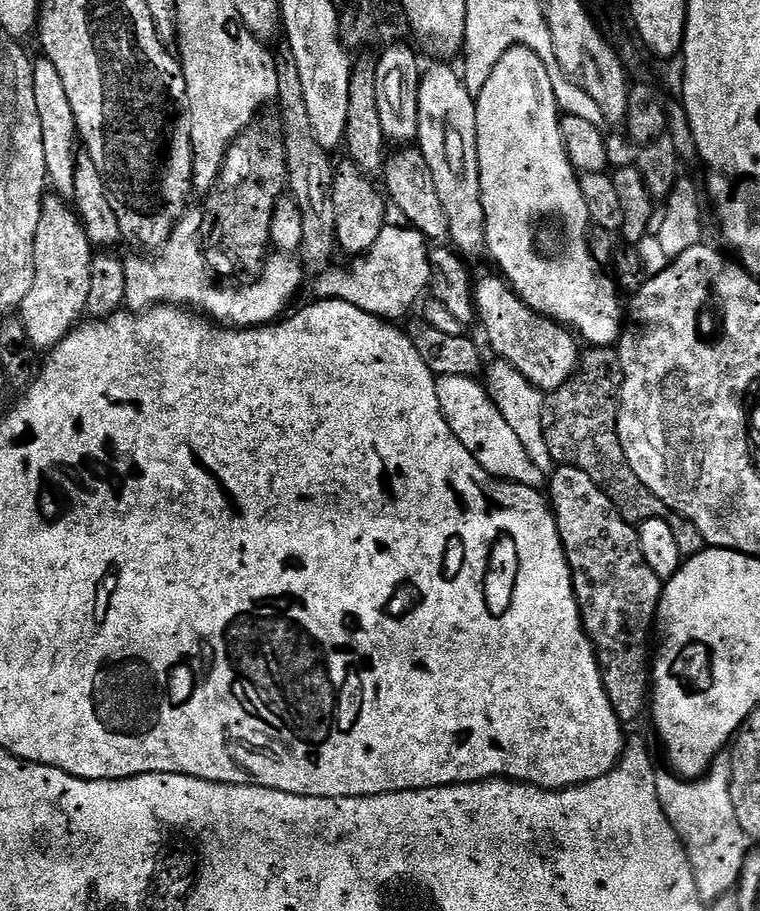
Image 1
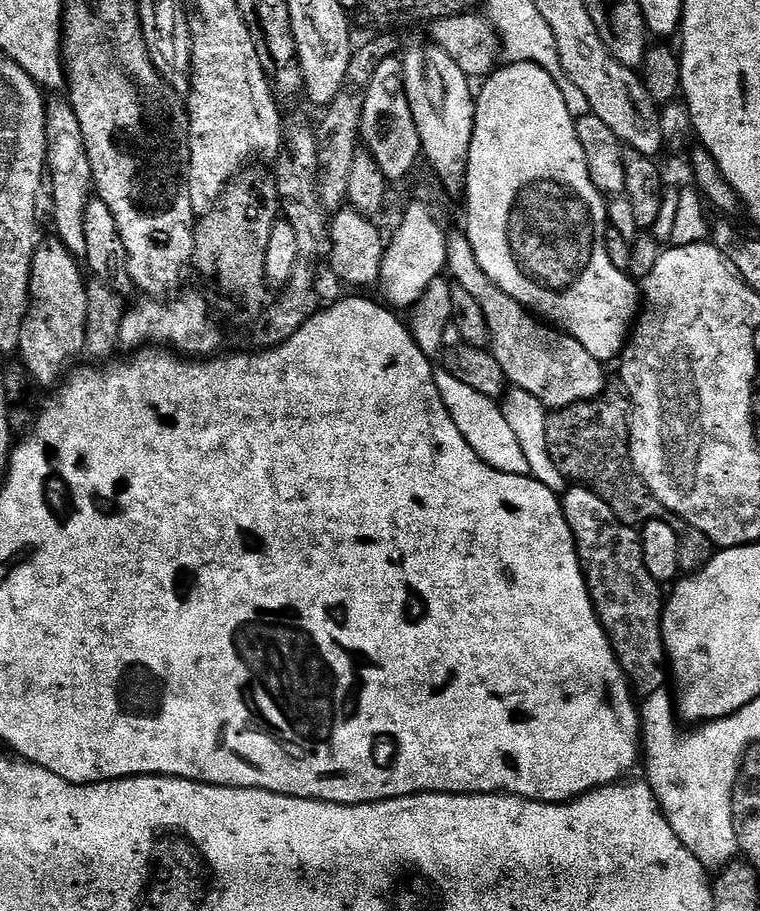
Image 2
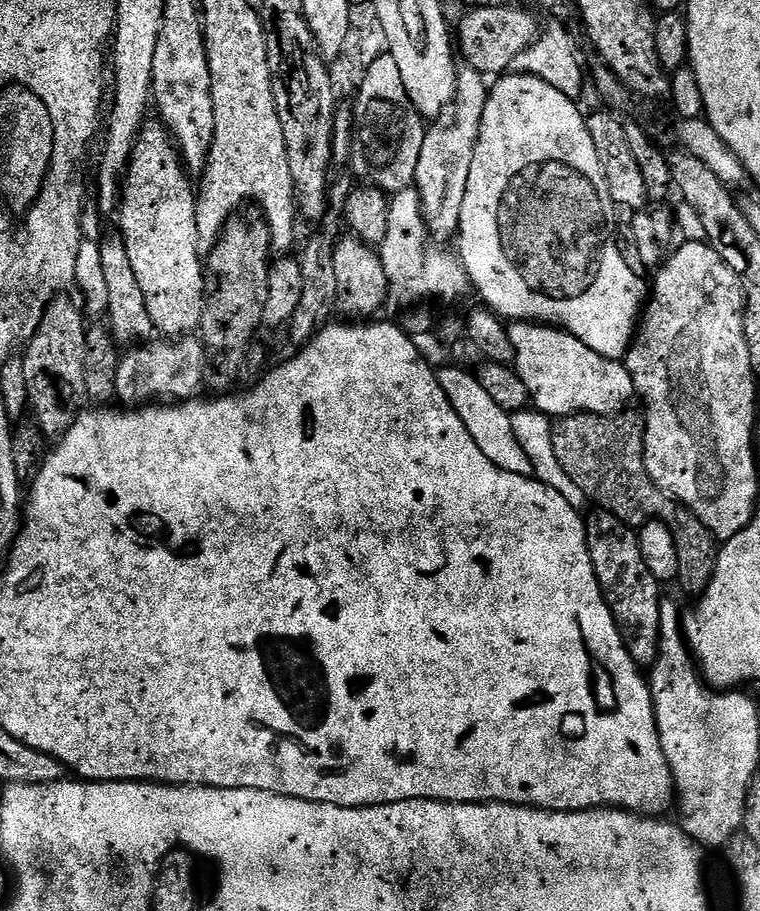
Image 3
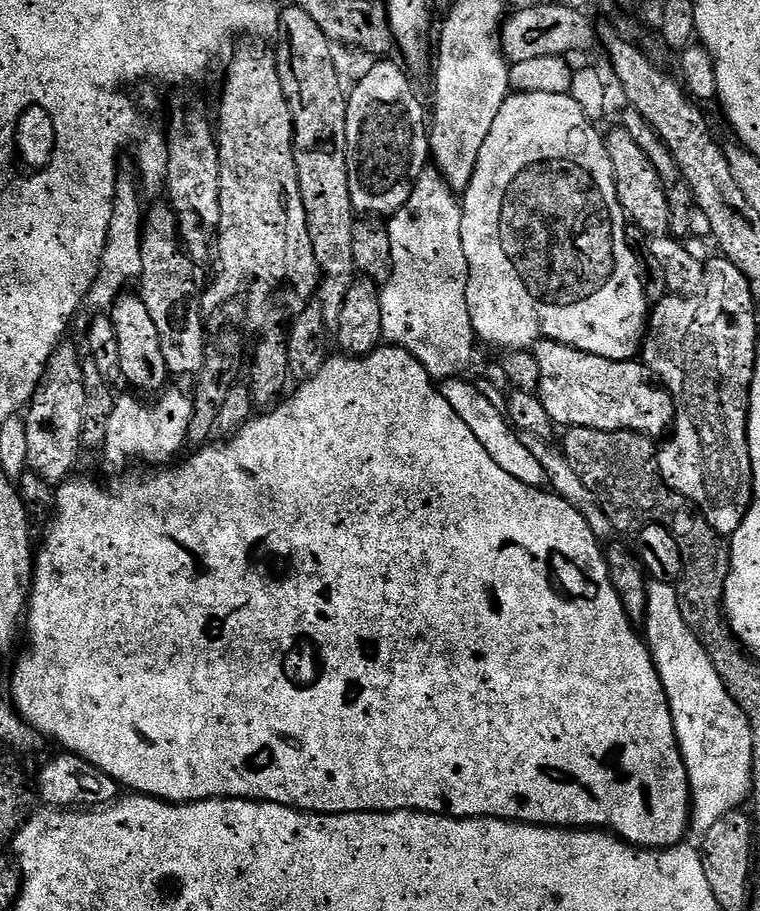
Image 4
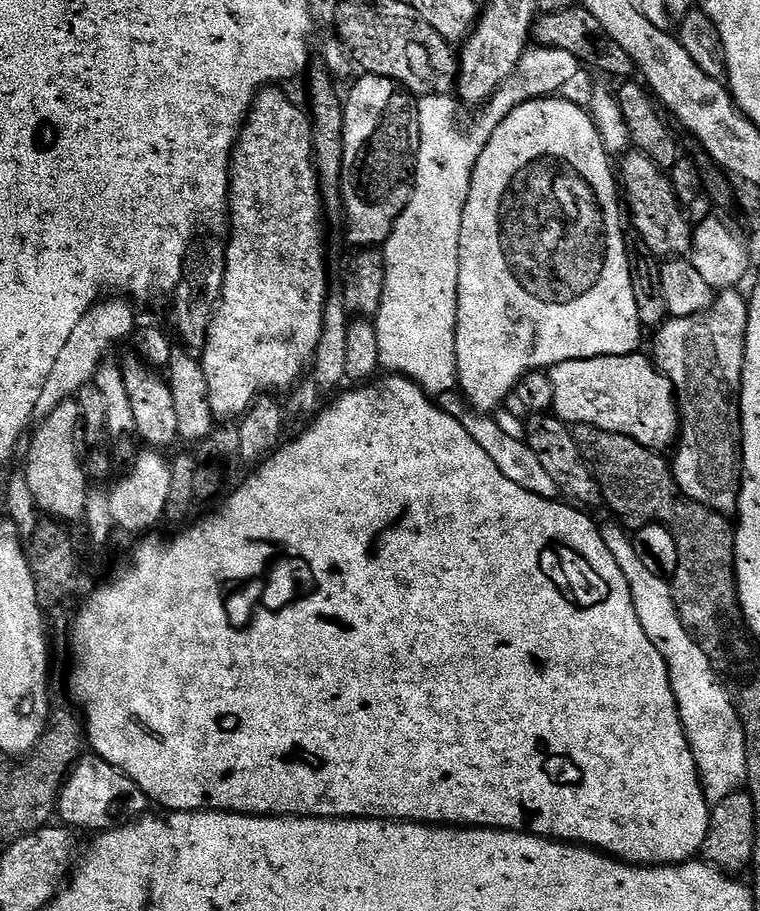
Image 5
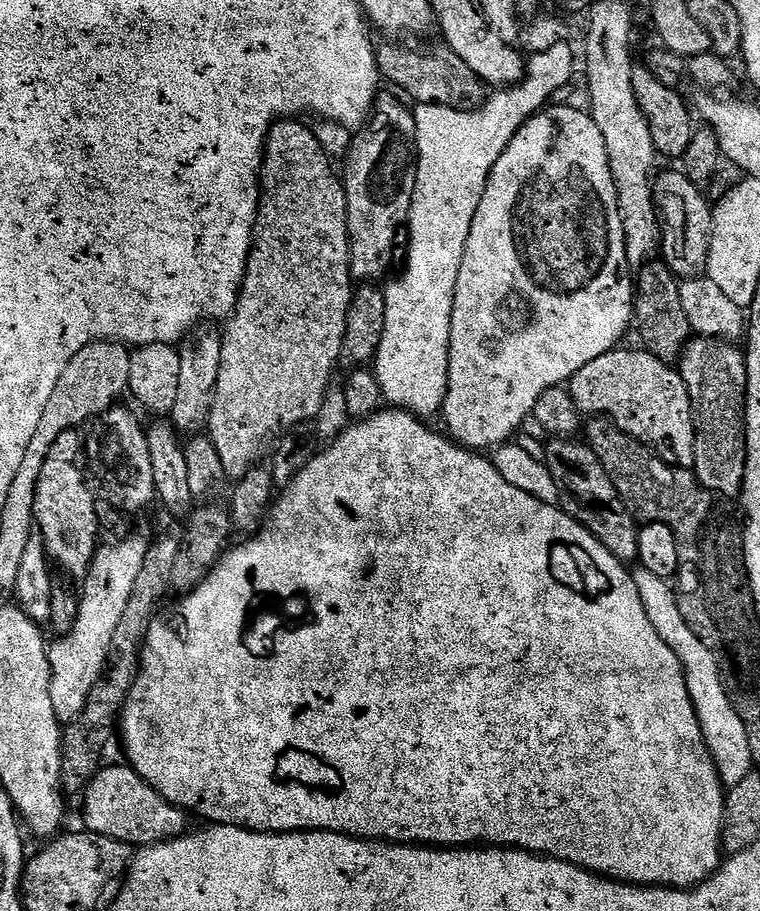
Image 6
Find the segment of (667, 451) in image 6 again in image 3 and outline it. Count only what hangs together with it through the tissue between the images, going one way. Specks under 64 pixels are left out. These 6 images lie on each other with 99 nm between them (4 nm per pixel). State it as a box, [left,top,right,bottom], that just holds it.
[507,322,636,418]

